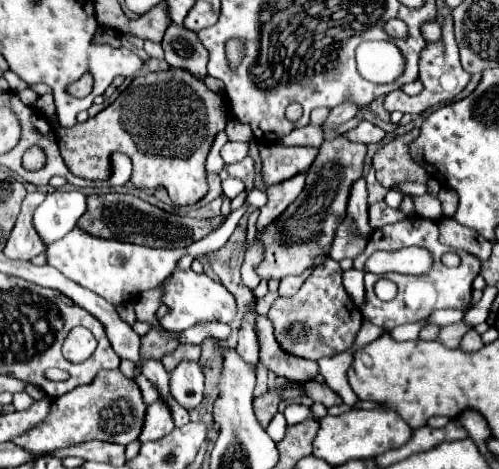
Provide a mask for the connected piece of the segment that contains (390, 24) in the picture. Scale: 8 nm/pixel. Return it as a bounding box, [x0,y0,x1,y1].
[383,19,407,37]

